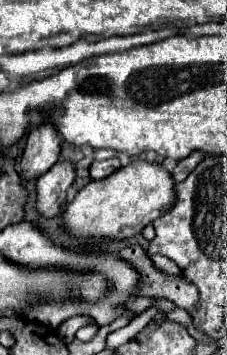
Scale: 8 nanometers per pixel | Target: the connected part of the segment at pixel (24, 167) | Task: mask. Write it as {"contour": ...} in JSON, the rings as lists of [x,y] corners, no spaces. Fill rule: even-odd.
{"contour":[[[40,125],[30,131],[26,149],[20,159],[18,175],[22,181],[34,181],[44,175],[60,157],[60,137],[50,125]]]}

